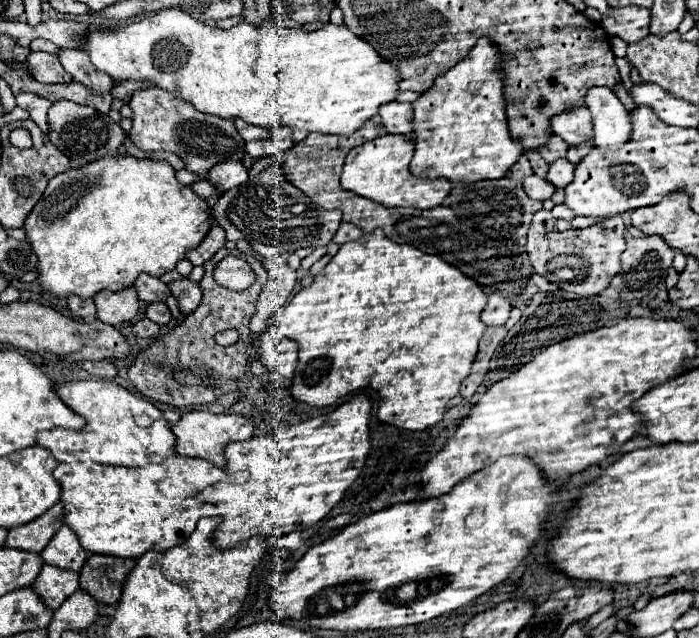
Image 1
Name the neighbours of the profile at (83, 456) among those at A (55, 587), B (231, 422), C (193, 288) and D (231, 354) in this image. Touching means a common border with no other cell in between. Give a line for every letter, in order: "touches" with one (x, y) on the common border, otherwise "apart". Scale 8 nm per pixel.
A: apart
B: touches (174, 436)
C: apart
D: touches (145, 396)

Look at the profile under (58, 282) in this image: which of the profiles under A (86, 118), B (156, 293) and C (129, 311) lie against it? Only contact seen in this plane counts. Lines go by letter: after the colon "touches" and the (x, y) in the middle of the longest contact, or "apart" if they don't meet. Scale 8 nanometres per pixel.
A: touches (100, 157)
B: touches (148, 274)
C: touches (111, 290)

